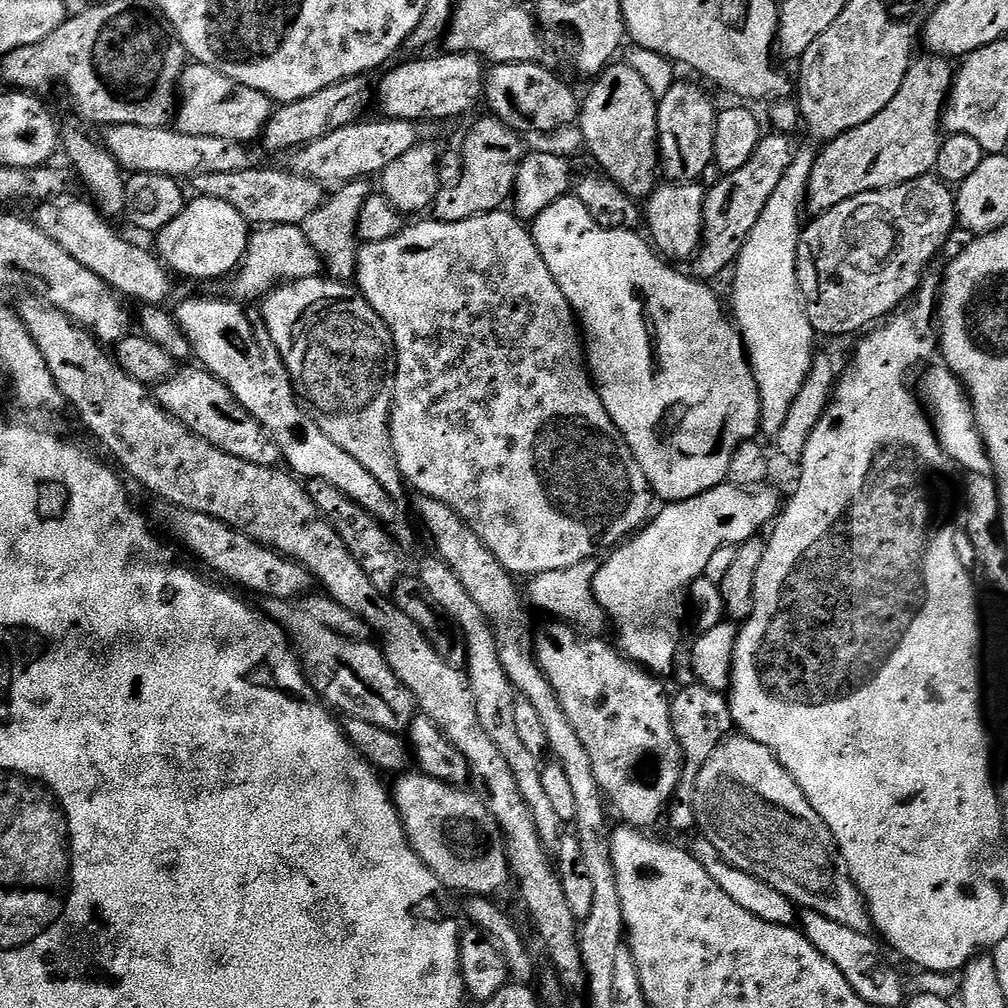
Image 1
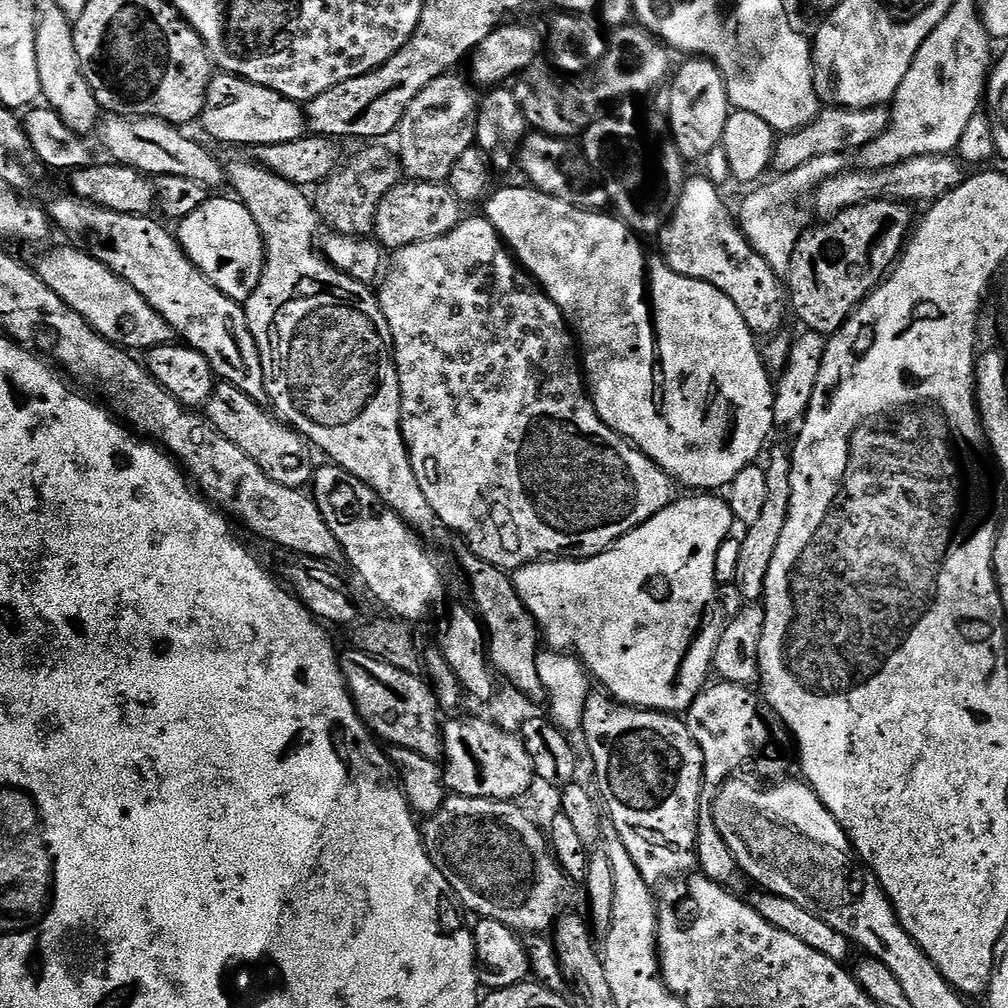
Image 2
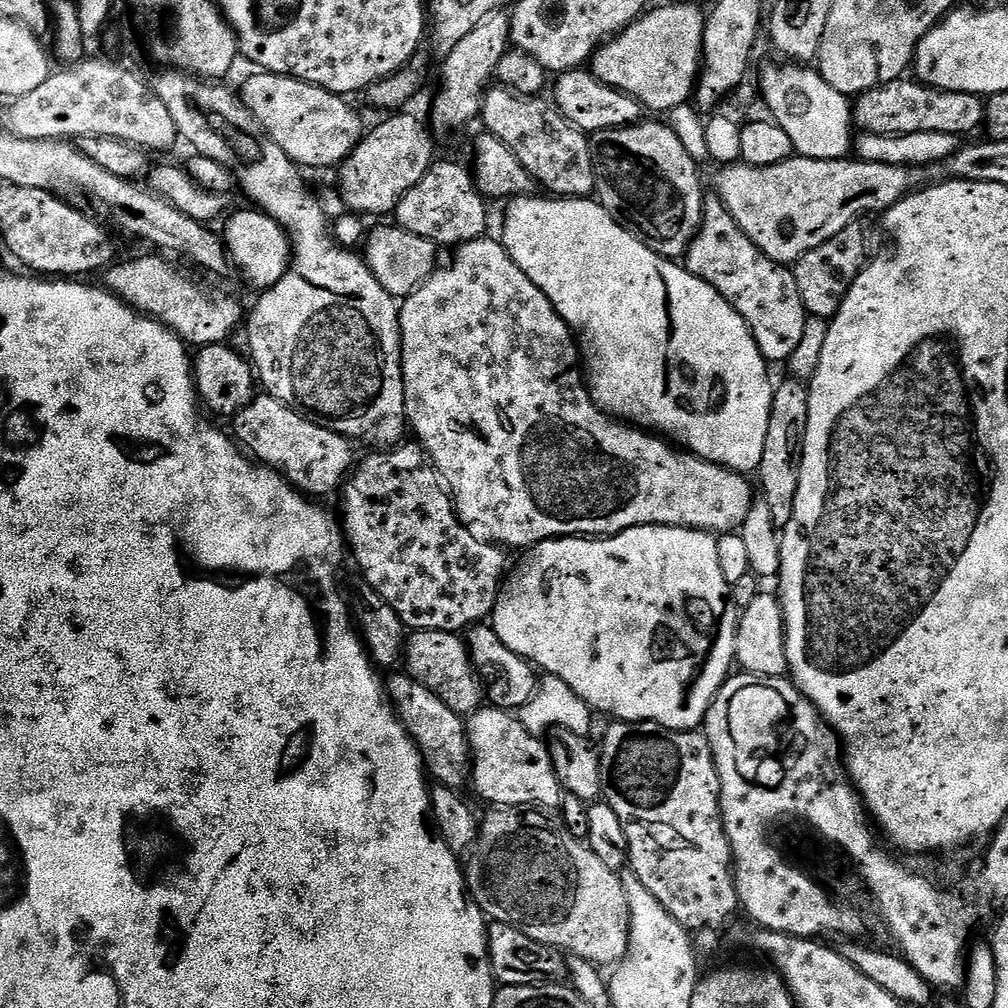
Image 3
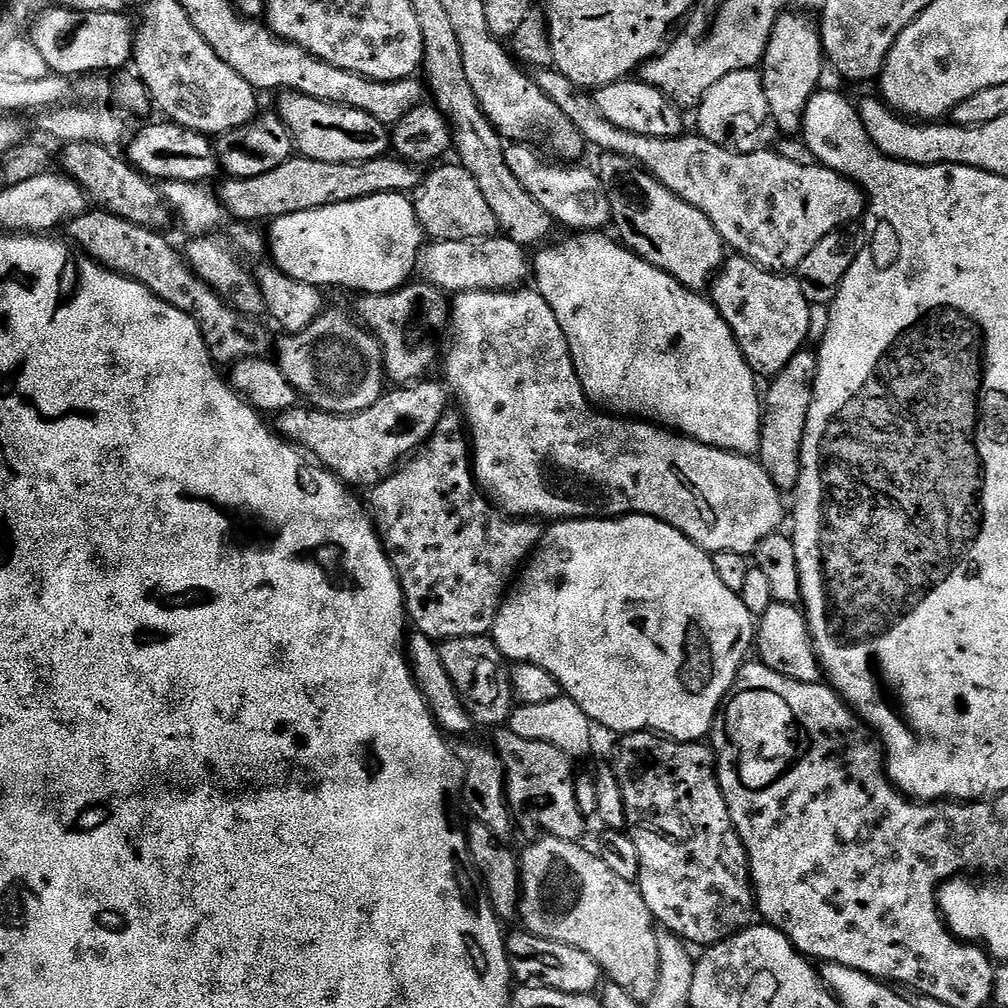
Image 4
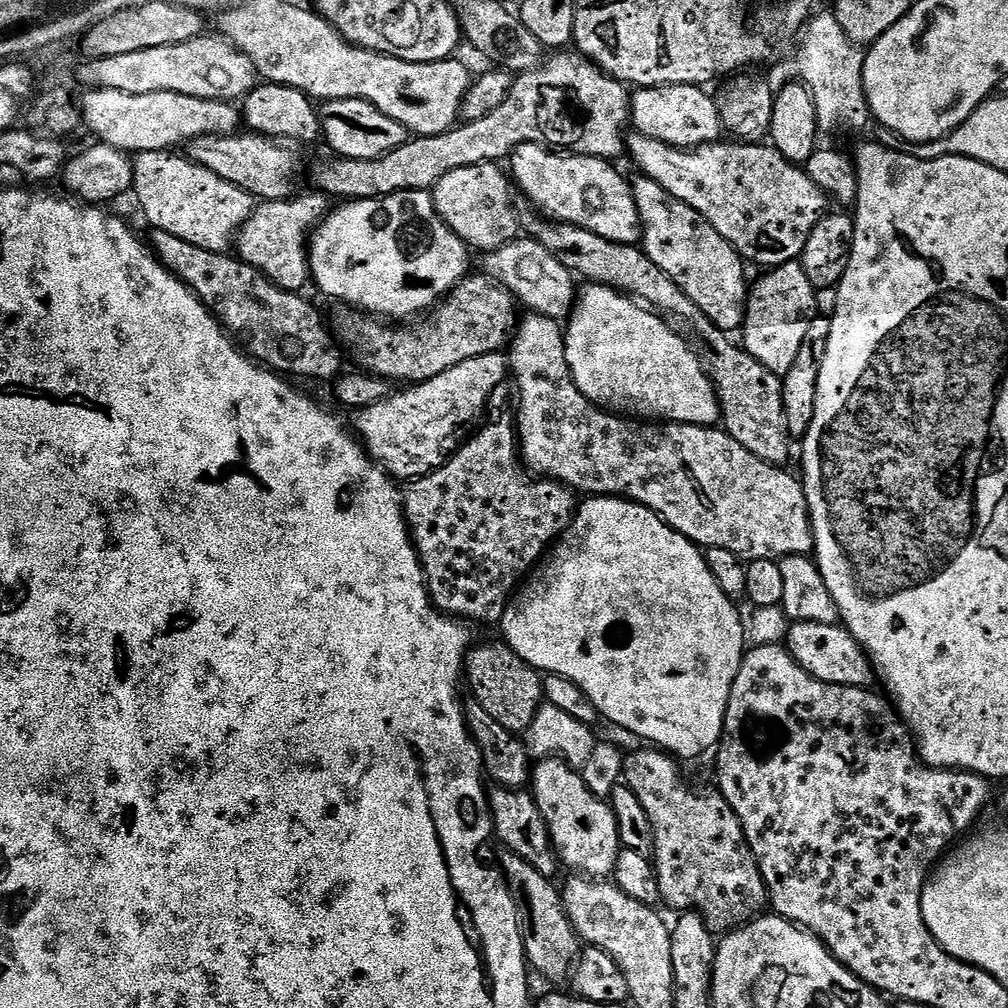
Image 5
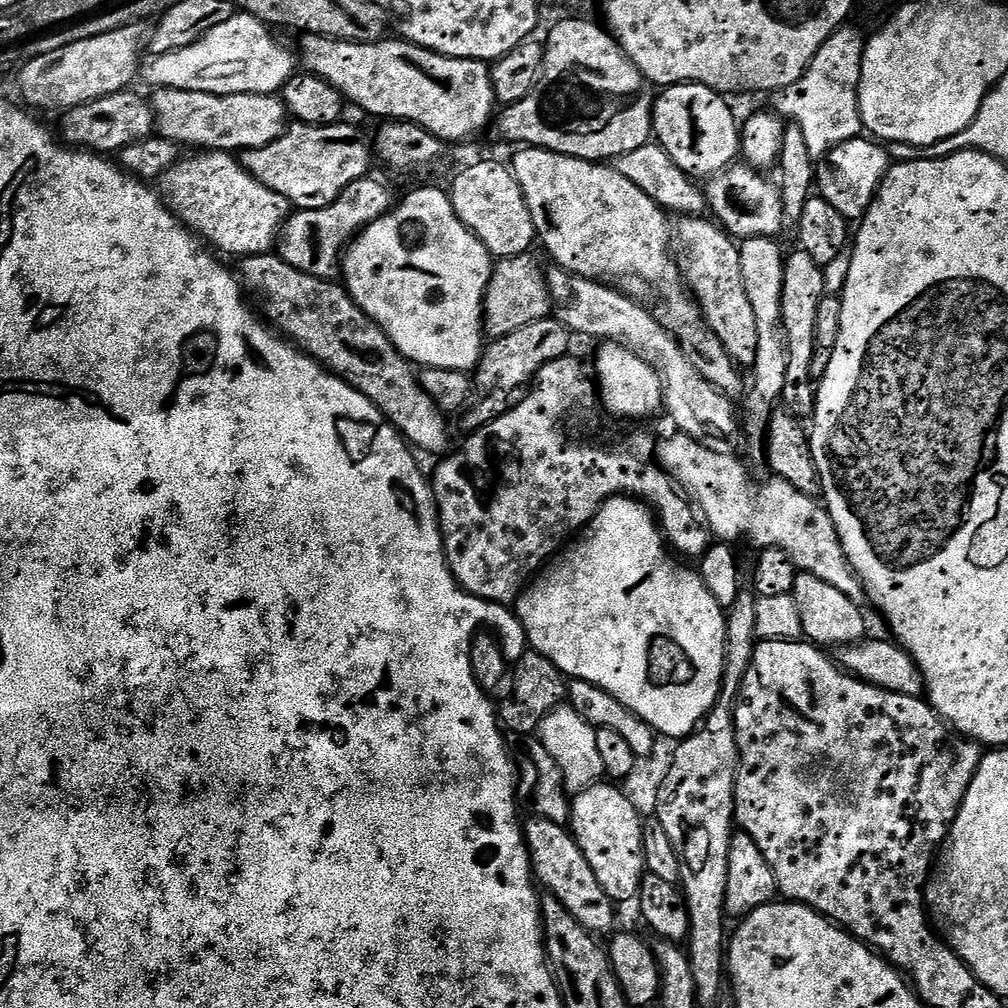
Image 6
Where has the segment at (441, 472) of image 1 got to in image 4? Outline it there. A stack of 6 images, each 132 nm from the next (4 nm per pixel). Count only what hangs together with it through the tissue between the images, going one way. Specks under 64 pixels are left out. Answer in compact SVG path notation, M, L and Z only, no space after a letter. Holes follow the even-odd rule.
M509 290L506 292L458 292L455 293L454 299L450 304L450 337L452 336L452 349L448 353L443 353L442 356L442 368L444 364L444 377L442 377L443 383L447 385L453 393L455 393L454 400L460 403L459 411L462 413L466 421L466 432L470 437L470 460L474 465L474 475L483 491L487 493L489 497L509 517L512 518L540 518L536 516L545 516L545 521L555 522L557 520L587 520L589 518L619 518L621 516L652 516L655 520L661 520L666 522L670 526L674 526L674 530L678 530L686 538L690 538L697 546L703 548L705 552L711 554L714 552L733 552L734 554L742 554L748 556L749 554L755 553L756 547L762 542L762 538L767 536L773 536L775 532L781 531L782 525L785 523L786 512L784 516L784 500L785 497L779 490L774 486L774 482L770 482L770 474L766 474L766 470L760 465L759 459L749 456L741 456L738 453L727 452L721 448L712 448L709 444L703 444L697 440L692 440L689 436L681 436L679 432L671 431L663 426L657 426L651 422L645 422L639 418L617 418L612 414L605 414L603 411L597 410L592 401L589 400L588 395L582 390L580 385L580 379L576 373L576 367L572 361L572 355L570 354L570 346L568 345L568 339L566 334L562 334L562 326L558 326L558 318L554 318L554 310L550 310L550 306L546 302L546 298L542 298L540 293L535 290Z

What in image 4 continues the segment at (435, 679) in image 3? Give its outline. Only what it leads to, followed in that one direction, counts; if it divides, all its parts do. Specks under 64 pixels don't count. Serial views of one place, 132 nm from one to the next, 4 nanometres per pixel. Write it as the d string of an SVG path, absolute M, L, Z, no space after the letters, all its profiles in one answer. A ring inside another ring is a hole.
M488 636L446 640L439 645L439 650L442 666L446 666L446 674L450 674L456 693L470 714L473 725L485 724L492 729L503 725L514 707L514 697L507 671L503 667L500 669L502 657L493 640Z

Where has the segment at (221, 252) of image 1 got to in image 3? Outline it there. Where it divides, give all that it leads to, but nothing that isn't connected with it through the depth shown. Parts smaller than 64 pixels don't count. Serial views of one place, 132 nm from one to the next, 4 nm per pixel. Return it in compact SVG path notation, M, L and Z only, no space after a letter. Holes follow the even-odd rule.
M259 210L251 211L236 213L233 211L223 221L225 224L222 239L235 271L237 268L244 275L245 282L253 284L256 290L267 290L274 287L286 274L292 259L292 246L288 233L280 227L278 222L274 222Z

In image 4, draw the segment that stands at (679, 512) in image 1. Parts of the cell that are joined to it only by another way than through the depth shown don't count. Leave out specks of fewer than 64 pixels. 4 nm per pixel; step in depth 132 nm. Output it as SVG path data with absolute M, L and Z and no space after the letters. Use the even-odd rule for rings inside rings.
M652 516L557 520L547 527L543 529L535 552L523 565L518 579L509 587L500 603L490 638L501 657L508 662L542 666L542 670L554 674L563 695L574 701L585 712L589 721L597 725L600 723L602 727L616 732L615 734L649 731L669 740L703 741L712 731L712 721L716 719L716 711L720 708L724 695L746 663L744 655L750 652L754 644L754 617L746 608L740 593L730 590L723 584L722 578L718 578L718 570L714 570L714 562L709 553L678 530L674 530L674 526L655 520Z

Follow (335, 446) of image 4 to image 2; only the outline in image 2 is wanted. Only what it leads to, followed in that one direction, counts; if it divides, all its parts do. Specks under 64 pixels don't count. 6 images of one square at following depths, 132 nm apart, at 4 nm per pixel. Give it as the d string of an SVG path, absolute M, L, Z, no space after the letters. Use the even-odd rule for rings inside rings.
M220 382L212 391L212 397L204 405L202 412L213 426L222 430L226 438L230 438L230 442L234 442L234 446L242 450L242 454L254 458L257 466L270 478L274 478L274 482L298 489L311 485L314 475L313 449L295 428L289 428L261 401L251 400L234 385Z

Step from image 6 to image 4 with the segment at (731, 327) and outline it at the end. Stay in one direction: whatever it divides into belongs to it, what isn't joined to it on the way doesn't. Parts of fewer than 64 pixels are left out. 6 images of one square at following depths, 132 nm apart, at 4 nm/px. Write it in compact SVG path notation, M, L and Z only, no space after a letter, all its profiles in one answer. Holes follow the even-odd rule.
M613 152L599 157L598 175L604 188L608 191L608 201L612 211L611 223L616 224L619 239L624 247L631 248L637 256L653 264L658 270L670 274L682 286L691 292L700 292L711 285L720 265L726 259L726 245L723 238L714 230L710 218L669 190L662 182L656 180L645 168L640 167L630 158L619 156Z

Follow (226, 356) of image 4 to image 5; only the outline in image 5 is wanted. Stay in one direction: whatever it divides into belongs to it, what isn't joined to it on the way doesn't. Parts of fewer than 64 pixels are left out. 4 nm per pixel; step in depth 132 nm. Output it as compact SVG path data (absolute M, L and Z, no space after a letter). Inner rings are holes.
M153 231L151 235L150 248L156 259L196 293L197 298L208 307L208 311L220 321L220 327L257 364L288 378L305 376L308 380L332 382L341 375L341 349L334 346L330 339L330 328L325 317L324 320L320 317L319 310L304 297L304 294L279 288L272 280L266 279L256 268L235 255L199 249L198 246L192 246L189 242L166 232Z

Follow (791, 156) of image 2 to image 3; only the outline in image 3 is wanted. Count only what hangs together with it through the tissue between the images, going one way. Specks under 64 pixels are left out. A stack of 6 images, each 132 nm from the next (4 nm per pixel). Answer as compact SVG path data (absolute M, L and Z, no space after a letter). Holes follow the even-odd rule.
M912 78L891 80L855 97L854 124L861 133L901 136L902 134L950 134L963 138L967 132L984 128L985 97L965 92L943 92Z

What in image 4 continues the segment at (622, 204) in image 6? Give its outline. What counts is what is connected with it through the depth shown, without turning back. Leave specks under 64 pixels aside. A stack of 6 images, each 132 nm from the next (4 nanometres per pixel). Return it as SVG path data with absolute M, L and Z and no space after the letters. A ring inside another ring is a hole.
M512 142L505 147L504 153L506 154L506 166L510 166L514 178L518 178L518 182L532 195L534 202L538 202L538 206L545 208L557 225L565 224L566 227L572 228L568 230L603 229L605 227L603 224L607 225L611 221L612 211L608 201L608 191L604 188L599 175L593 169L591 172L588 168L580 168L584 166L565 166L560 162L549 162L539 151L536 153L532 148L535 147L524 142Z

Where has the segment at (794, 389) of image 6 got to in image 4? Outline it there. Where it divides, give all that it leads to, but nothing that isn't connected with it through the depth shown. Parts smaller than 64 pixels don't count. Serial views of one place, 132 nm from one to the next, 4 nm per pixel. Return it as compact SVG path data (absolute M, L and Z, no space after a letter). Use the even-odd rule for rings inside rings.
M732 254L720 265L720 271L710 285L710 299L730 326L746 362L757 377L777 376L786 366L786 362L790 362L790 358L794 358L794 354L801 352L809 343L811 304L806 294L802 294L802 286L795 275L777 274L761 264L755 264L753 260L746 259L745 256Z

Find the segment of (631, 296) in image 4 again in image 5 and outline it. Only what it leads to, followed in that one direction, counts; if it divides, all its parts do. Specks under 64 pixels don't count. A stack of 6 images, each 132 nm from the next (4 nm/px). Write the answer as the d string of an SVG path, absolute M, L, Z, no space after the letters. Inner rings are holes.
M589 283L579 289L574 307L567 317L564 328L564 345L566 346L566 362L572 375L572 380L578 386L578 390L597 408L603 408L606 412L611 412L621 418L639 418L644 422L671 422L673 424L702 424L712 426L720 420L720 403L716 397L716 387L708 379L705 365L701 363L694 353L688 349L688 344L683 340L681 333L673 328L663 317L656 315L647 307L641 306L633 297L616 292L612 288L605 287L604 284Z

